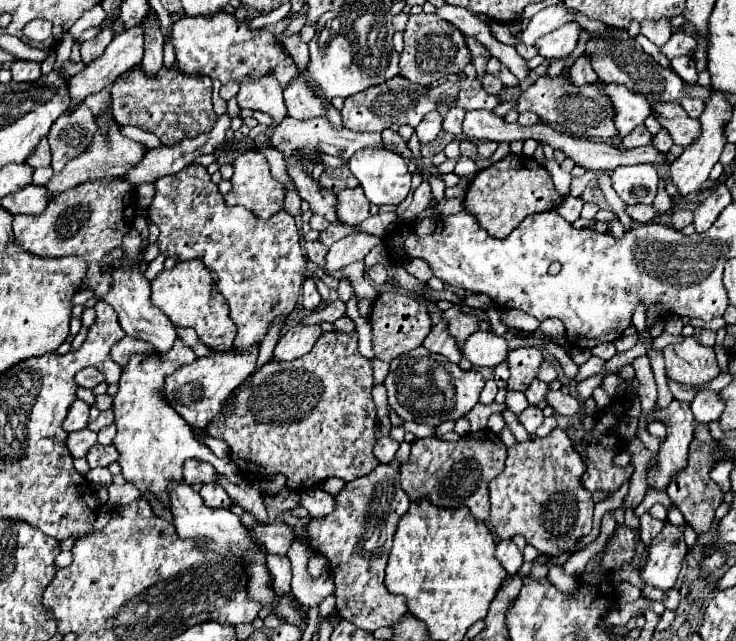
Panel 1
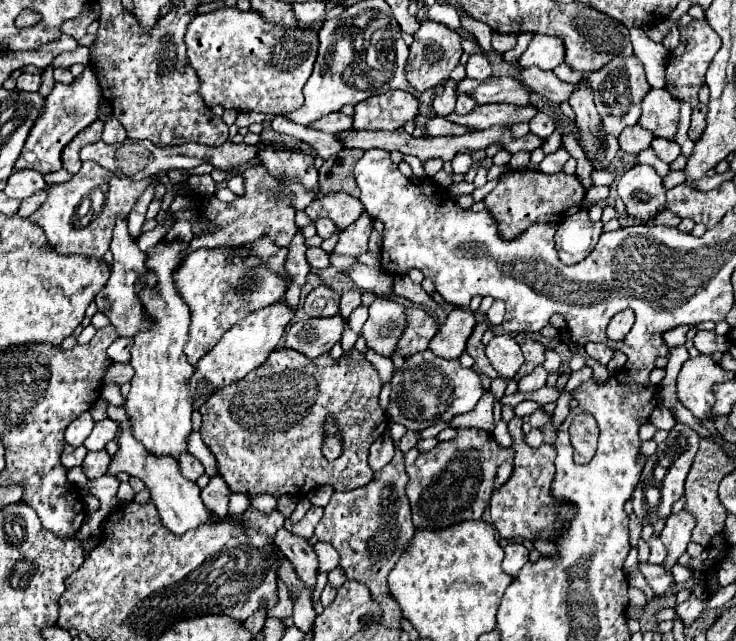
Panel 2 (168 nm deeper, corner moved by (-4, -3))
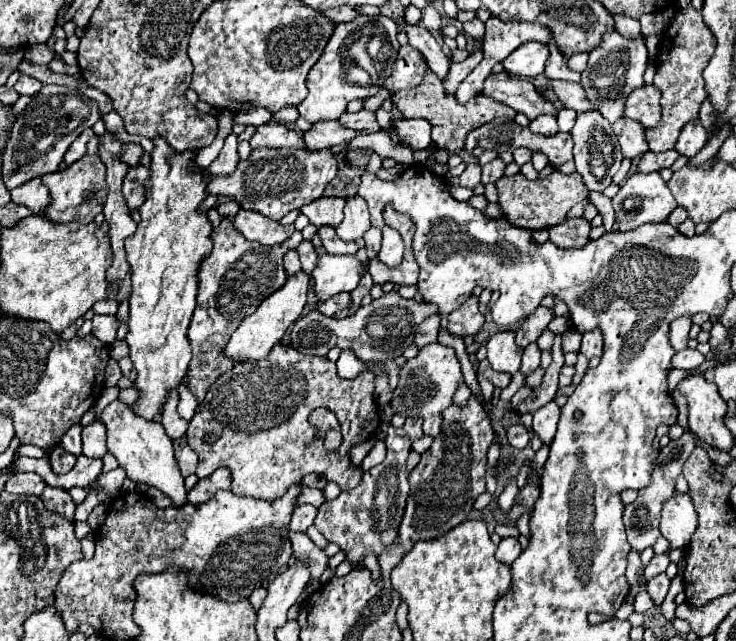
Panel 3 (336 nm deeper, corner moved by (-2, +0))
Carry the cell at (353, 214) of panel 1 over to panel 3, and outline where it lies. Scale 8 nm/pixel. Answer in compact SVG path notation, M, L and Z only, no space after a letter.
M320 197L308 205L304 205L300 211L310 219L312 225L320 227L320 225L332 225L338 227L342 222L342 211L344 211L346 199L338 199L338 197Z

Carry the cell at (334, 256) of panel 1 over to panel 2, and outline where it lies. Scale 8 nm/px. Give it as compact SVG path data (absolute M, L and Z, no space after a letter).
M362 214L356 222L352 222L346 230L340 232L334 252L348 254L354 258L364 254L368 250L368 236L370 236L372 228L374 228L374 220L368 214Z

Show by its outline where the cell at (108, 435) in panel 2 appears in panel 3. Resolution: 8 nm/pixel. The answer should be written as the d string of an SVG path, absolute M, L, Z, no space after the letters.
M94 421L82 431L84 455L86 457L104 457L106 455L106 425L102 421Z

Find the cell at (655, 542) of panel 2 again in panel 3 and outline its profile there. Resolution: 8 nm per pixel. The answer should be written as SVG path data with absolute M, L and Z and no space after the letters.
M660 553L660 555L654 555L652 561L646 565L644 569L644 575L646 579L652 577L652 575L658 575L658 573L664 573L666 567L670 565L670 559L668 559L668 553Z

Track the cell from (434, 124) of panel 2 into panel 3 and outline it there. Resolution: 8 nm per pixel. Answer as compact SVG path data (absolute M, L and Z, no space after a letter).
M398 119L394 121L400 141L406 141L412 149L426 149L430 139L430 123L426 119Z

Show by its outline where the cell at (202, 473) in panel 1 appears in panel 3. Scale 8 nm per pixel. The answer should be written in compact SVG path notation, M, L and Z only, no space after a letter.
M184 439L174 441L174 453L176 453L176 461L178 461L182 477L192 475L198 465L198 455L188 447L188 443Z

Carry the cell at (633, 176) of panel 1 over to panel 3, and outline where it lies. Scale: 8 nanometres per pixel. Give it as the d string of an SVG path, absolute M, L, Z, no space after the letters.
M636 171L634 175L630 175L624 181L624 185L620 185L620 191L612 199L612 205L614 205L614 211L616 211L616 221L620 223L620 231L626 231L626 229L636 229L642 223L666 221L670 211L676 207L676 201L670 193L670 189L666 187L666 183L662 181L660 173L656 173L656 171L652 171L652 173Z

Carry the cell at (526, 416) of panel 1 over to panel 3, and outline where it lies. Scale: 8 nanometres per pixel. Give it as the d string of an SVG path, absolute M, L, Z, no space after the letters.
M550 401L548 405L544 405L542 409L538 409L534 413L532 429L534 429L534 433L538 433L542 443L550 443L554 439L558 417L560 417L560 407L556 401Z

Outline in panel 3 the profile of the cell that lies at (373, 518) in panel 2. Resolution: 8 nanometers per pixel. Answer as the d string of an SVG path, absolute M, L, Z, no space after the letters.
M389 424L388 435L386 435L388 455L384 463L366 471L356 489L342 491L336 499L326 501L318 507L318 515L314 521L316 529L326 537L326 541L334 541L340 547L340 551L346 555L346 561L352 567L362 567L362 561L368 553L378 557L398 537L398 527L408 497L406 459L408 459L410 445L412 443L404 433L404 429L396 429Z

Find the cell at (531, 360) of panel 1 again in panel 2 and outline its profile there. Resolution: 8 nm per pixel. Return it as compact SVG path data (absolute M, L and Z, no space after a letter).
M526 338L520 342L520 348L522 348L522 354L524 354L524 364L516 376L516 380L520 380L524 374L532 372L536 366L540 366L544 362L544 350L546 346L534 338Z

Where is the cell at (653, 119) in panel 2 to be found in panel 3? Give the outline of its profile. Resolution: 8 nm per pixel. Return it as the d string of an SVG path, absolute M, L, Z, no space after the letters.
M644 85L642 89L636 89L636 93L630 93L624 109L624 117L630 117L638 123L642 123L646 129L654 127L662 119L662 105L660 105L660 93L654 85Z

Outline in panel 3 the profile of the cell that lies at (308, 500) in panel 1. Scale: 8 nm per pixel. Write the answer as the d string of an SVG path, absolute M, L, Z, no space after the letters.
M300 505L300 507L296 507L294 513L292 513L290 529L304 533L304 531L314 523L314 517L316 517L316 507L314 507L314 505Z

